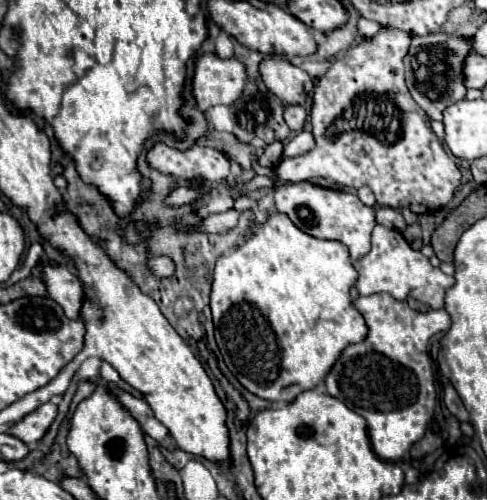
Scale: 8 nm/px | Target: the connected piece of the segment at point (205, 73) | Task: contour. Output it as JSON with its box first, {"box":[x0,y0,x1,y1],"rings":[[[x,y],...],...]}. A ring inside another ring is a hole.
{"box":[191,53,245,111],"rings":[[[205,53],[195,61],[191,93],[197,109],[207,111],[213,105],[231,105],[245,87],[245,67],[235,57],[219,59]]]}

